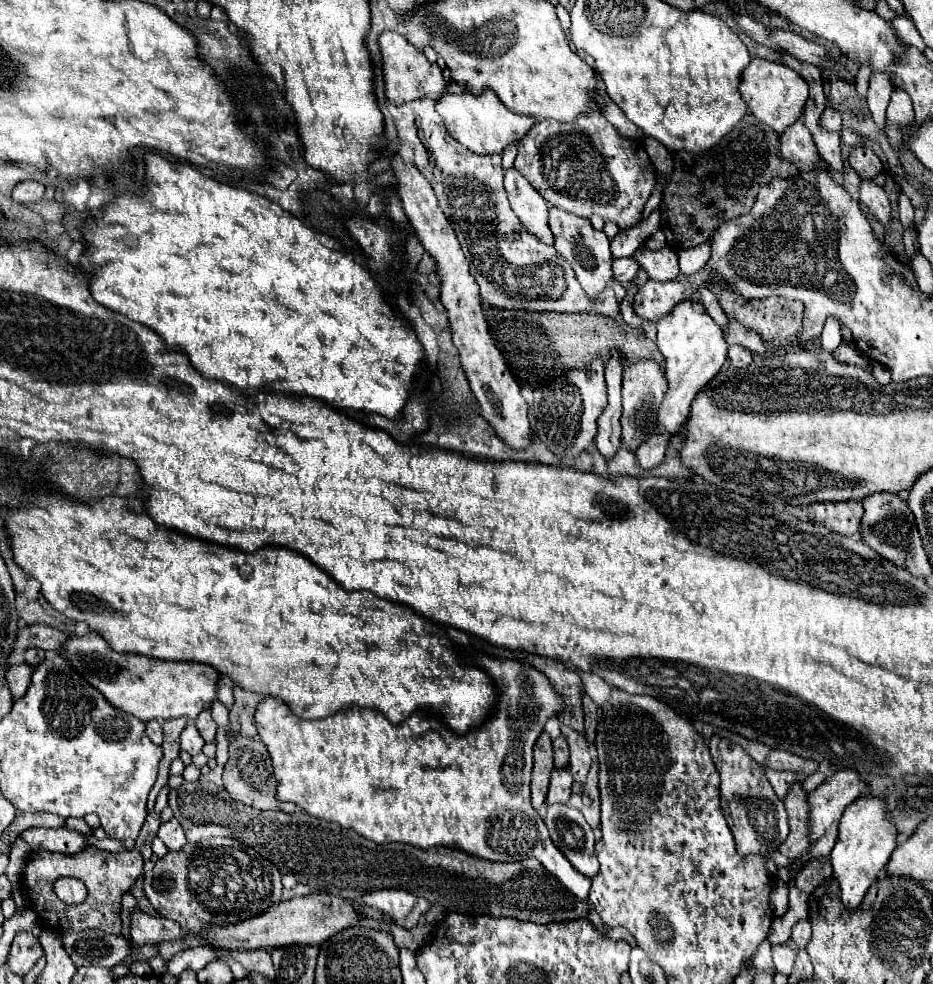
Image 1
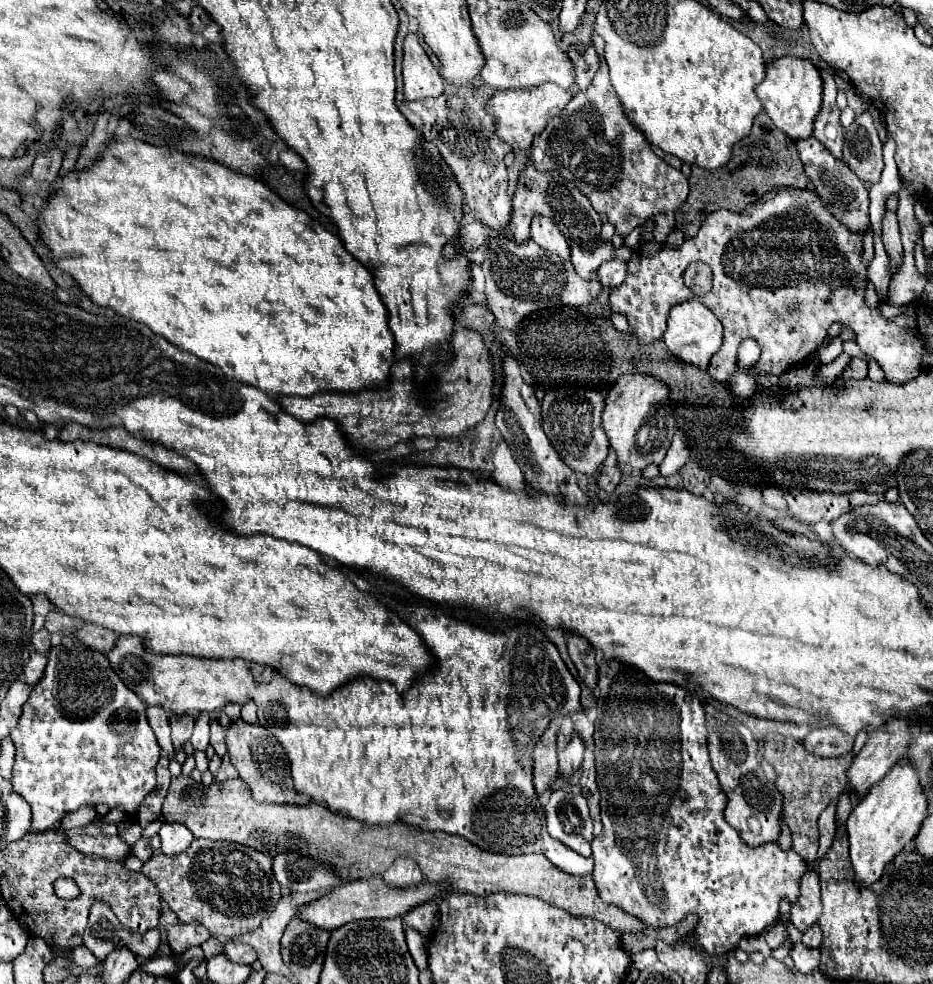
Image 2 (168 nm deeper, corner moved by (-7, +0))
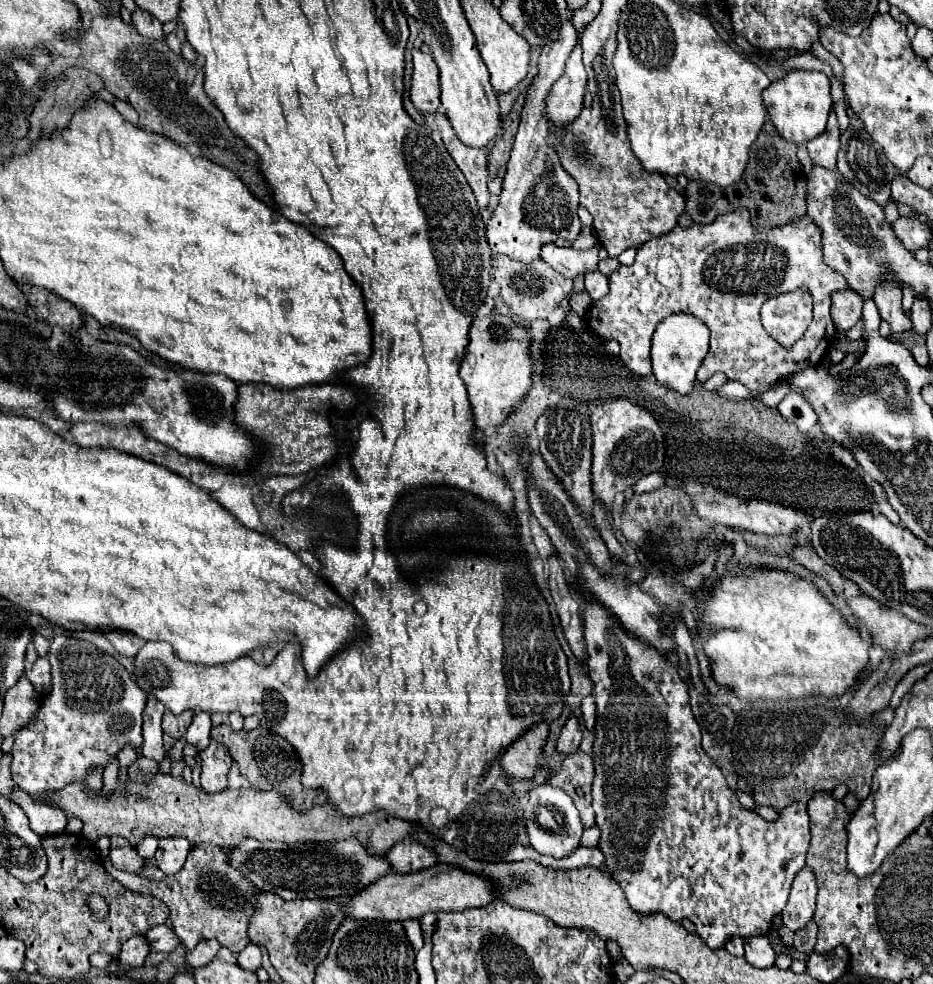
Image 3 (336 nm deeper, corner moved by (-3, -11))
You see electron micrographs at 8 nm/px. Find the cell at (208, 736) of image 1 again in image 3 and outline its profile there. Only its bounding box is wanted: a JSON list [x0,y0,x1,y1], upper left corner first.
[200,740,232,792]

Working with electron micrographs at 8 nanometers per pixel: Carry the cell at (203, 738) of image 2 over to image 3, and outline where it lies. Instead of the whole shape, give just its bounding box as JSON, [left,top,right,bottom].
[184,712,212,752]

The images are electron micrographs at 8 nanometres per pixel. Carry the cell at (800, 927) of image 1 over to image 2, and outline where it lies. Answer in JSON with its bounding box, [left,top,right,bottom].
[790,871,820,931]

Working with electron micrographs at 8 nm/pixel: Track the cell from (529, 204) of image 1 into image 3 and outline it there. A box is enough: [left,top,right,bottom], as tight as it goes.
[540,244,600,280]

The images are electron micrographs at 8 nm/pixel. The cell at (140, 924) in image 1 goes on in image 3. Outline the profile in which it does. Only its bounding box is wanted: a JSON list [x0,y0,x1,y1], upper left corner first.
[186,940,220,966]

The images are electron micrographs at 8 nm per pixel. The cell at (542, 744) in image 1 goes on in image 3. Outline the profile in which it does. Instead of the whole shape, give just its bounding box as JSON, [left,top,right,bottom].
[500,724,548,780]

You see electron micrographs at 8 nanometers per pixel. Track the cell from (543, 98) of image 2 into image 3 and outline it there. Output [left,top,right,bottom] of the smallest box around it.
[546,46,586,128]

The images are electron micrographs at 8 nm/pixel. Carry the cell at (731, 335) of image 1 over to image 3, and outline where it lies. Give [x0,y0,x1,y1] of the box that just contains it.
[586,208,848,390]

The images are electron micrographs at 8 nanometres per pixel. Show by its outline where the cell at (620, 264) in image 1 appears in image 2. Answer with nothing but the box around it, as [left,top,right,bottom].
[598,259,626,289]

